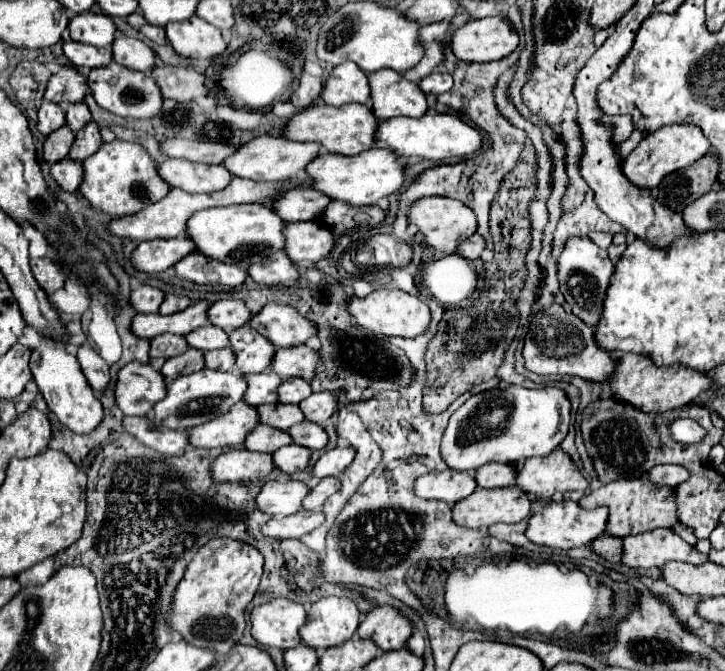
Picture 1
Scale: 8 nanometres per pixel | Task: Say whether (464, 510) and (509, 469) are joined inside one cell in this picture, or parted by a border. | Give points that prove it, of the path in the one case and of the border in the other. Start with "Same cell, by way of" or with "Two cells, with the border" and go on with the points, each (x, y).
Two cells, with the border (478, 487), (484, 487), (485, 489), (496, 489), (503, 487), (511, 487), (511, 485), (516, 484)

